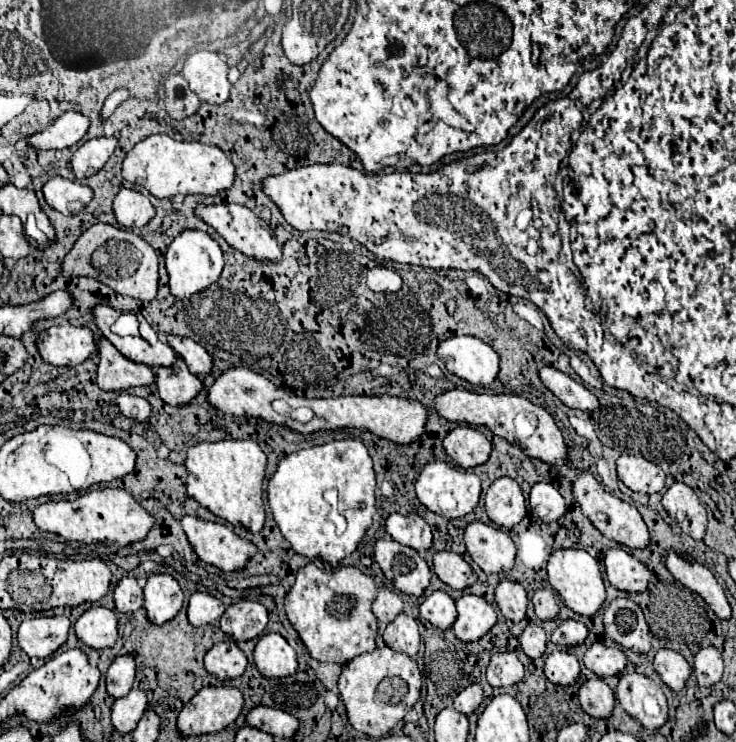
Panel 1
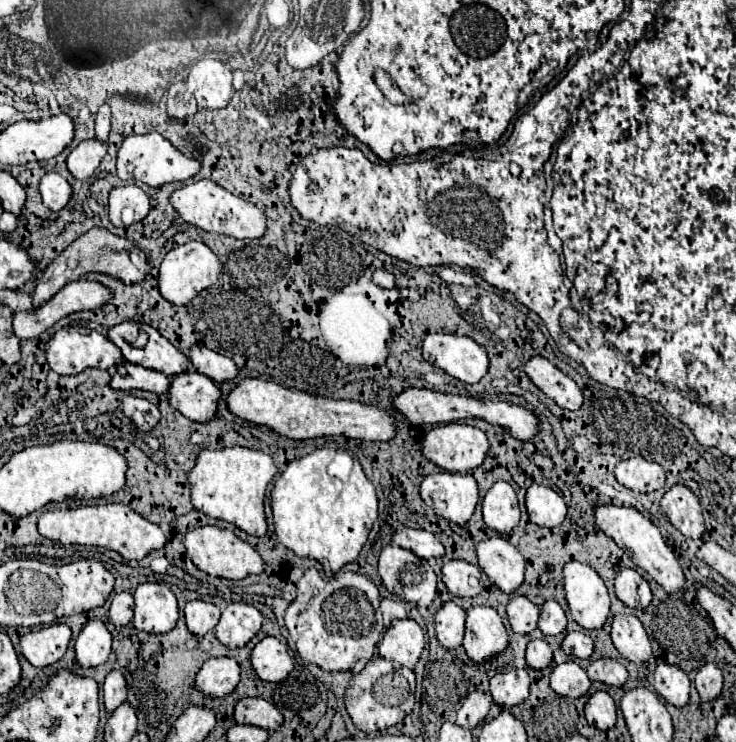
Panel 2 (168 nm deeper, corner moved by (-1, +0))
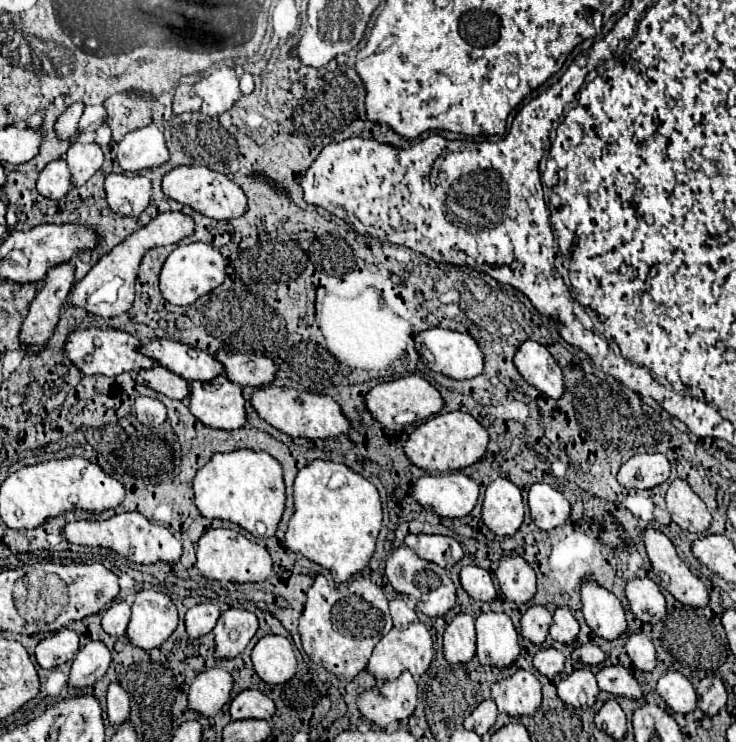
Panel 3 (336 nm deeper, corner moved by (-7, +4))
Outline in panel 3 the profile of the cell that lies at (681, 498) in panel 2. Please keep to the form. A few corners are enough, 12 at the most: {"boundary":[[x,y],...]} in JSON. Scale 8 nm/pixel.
{"boundary":[[689,483],[667,489],[671,519],[685,531],[705,533],[711,513]]}

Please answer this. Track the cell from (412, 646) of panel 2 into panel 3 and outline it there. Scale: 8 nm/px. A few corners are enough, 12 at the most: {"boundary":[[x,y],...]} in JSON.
{"boundary":[[421,621],[375,645],[367,671],[379,683],[419,677],[433,659]]}

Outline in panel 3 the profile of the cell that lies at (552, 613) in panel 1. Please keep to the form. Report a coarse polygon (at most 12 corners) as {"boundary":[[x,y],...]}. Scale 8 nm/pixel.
{"boundary":[[569,609],[553,613],[551,637],[559,643],[573,643],[579,623]]}

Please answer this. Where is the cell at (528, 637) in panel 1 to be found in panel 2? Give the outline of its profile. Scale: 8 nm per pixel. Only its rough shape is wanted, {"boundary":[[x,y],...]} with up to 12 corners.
{"boundary":[[545,639],[527,645],[527,663],[543,669],[553,661],[553,651]]}

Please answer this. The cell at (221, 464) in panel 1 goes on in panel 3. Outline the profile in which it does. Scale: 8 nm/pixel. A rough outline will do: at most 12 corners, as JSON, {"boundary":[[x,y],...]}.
{"boundary":[[215,453],[193,479],[207,519],[271,537],[285,509],[281,465]]}

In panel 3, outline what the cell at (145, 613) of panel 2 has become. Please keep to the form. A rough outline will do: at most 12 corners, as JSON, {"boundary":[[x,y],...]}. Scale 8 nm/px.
{"boundary":[[153,589],[131,605],[127,637],[139,649],[163,645],[177,607]]}

